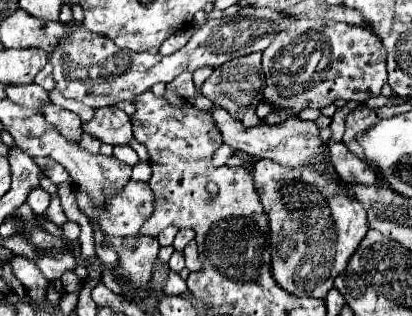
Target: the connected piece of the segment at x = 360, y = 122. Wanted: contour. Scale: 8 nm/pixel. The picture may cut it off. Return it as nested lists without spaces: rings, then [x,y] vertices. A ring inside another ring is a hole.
[[[359,105],[359,107],[355,107],[349,115],[347,115],[347,119],[345,119],[345,135],[343,135],[343,143],[357,155],[357,157],[363,157],[363,149],[361,147],[357,147],[357,143],[355,143],[355,135],[359,133],[359,131],[363,131],[365,127],[369,127],[369,123],[373,123],[371,121],[371,115],[373,115],[373,121],[377,121],[377,113],[373,111],[373,109],[369,109],[369,107],[365,107],[365,105]]]

